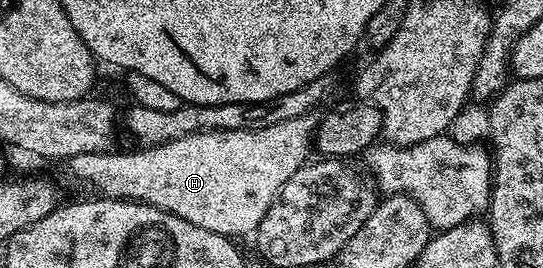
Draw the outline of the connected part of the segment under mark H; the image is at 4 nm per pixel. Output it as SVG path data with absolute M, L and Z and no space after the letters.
M306 113L298 119L285 119L283 123L274 123L274 127L247 129L246 131L228 131L207 129L204 133L191 133L182 139L164 141L161 145L133 148L133 153L83 153L67 162L68 169L80 181L85 181L97 194L109 199L139 201L153 205L167 213L194 223L206 231L220 233L223 237L241 239L255 234L266 211L280 194L280 189L309 160L314 145L317 118Z

